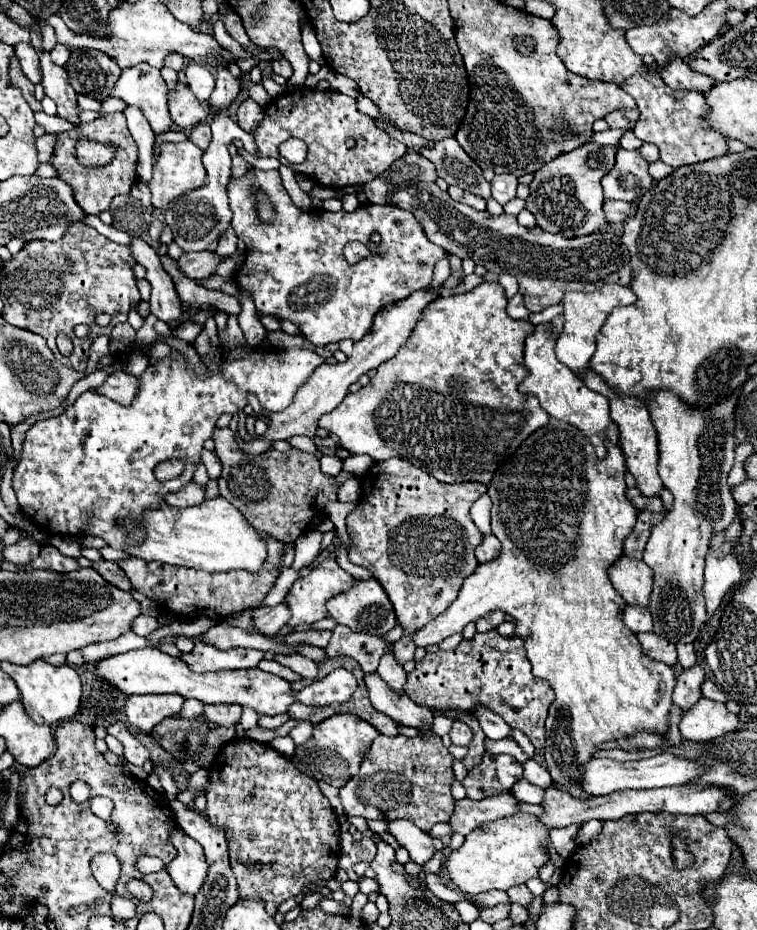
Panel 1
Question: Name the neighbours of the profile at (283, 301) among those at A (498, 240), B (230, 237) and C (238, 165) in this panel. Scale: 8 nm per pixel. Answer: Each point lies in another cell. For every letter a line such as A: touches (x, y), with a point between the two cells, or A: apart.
A: touches (421, 226)
B: touches (235, 232)
C: touches (242, 176)

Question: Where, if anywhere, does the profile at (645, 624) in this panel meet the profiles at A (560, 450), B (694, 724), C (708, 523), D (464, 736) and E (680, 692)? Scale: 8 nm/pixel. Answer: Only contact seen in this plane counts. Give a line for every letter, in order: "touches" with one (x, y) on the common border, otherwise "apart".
A: touches (625, 623)
B: apart
C: touches (652, 619)
D: apart
E: apart

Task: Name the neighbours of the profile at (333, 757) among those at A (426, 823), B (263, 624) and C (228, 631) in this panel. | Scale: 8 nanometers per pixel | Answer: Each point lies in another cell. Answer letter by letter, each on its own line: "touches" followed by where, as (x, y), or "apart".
A: touches (361, 762)
B: apart
C: apart

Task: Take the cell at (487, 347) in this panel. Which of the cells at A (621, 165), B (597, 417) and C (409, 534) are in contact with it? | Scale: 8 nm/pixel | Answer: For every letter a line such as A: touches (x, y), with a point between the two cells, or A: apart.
A: apart
B: touches (527, 375)
C: touches (430, 473)

